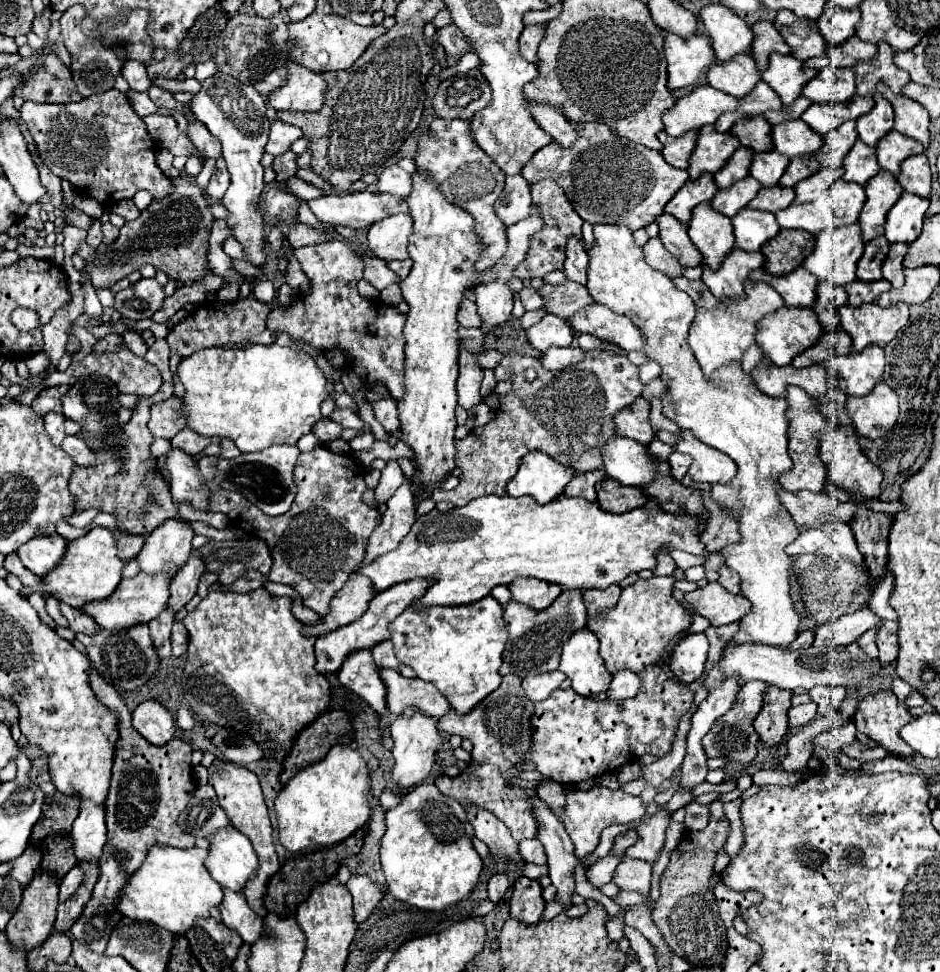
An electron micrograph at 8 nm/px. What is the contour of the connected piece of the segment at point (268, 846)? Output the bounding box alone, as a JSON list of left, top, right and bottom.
[207,757,279,917]

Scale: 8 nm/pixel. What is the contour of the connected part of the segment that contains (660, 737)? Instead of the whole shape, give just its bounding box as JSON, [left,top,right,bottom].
[525,665,693,785]

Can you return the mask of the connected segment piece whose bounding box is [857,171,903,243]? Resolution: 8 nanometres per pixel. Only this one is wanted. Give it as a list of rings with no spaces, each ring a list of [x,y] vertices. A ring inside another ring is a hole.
[[[879,171],[879,175],[869,179],[869,183],[865,185],[865,191],[867,191],[867,201],[859,215],[857,225],[861,227],[863,241],[867,243],[867,241],[883,235],[885,217],[887,217],[889,209],[901,197],[903,189],[899,187],[897,179],[893,175],[889,175],[889,171]]]

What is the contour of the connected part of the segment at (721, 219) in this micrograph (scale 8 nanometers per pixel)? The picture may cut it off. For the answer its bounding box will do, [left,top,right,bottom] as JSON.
[689,203,735,269]

